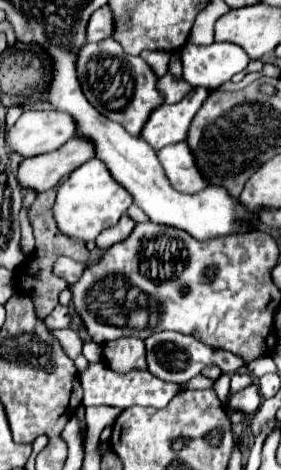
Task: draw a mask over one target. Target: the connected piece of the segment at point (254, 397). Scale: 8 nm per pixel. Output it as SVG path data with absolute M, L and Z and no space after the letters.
M250 385L250 387L246 387L244 391L240 391L240 393L236 393L236 395L230 393L230 407L232 407L234 411L240 409L240 411L244 411L246 415L248 415L248 413L254 413L254 411L260 407L258 387L256 387L256 385Z

